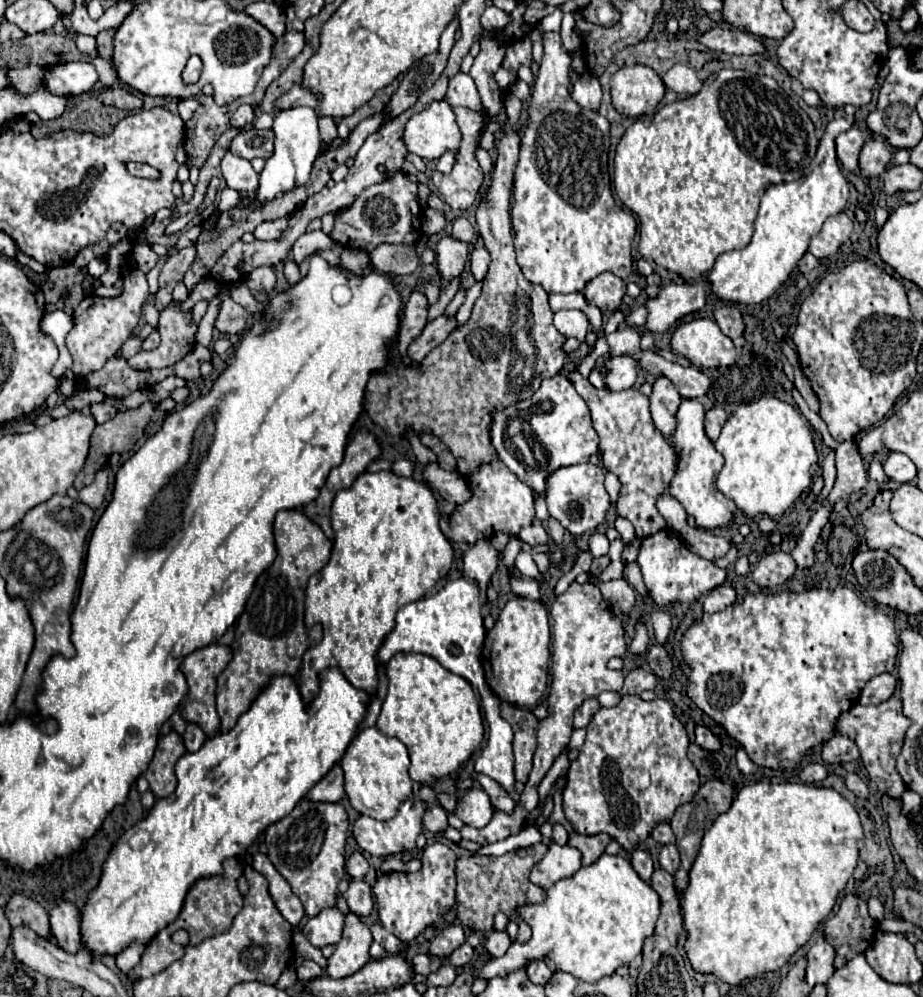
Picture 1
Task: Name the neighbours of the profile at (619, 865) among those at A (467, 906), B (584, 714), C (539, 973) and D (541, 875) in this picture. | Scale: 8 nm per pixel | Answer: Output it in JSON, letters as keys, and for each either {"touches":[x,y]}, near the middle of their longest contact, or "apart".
{"A":{"touches":[525,921]},"B":"apart","C":{"touches":[544,963]},"D":{"touches":[563,879]}}

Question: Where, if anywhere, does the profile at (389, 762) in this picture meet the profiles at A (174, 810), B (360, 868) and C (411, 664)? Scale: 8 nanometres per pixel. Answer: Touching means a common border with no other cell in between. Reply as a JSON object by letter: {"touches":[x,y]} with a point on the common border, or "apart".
{"A":{"touches":[348,744]},"B":"apart","C":{"touches":[404,745]}}

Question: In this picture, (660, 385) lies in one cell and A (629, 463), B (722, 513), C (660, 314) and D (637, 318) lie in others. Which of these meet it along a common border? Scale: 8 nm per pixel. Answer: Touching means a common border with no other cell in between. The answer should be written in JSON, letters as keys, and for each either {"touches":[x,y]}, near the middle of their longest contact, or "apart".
{"A":{"touches":[653,421]},"B":{"touches":[674,418]},"C":"apart","D":"apart"}

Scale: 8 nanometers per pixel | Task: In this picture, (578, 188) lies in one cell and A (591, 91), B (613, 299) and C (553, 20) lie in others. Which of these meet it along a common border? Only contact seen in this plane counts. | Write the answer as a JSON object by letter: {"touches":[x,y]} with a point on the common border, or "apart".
{"A":{"touches":[578,104]},"B":{"touches":[602,273]},"C":{"touches":[550,31]}}

